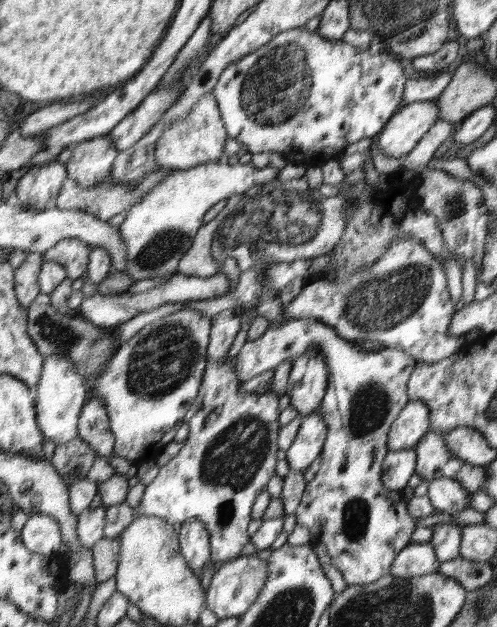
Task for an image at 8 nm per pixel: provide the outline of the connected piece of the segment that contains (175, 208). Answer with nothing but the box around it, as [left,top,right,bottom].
[119,161,277,283]

